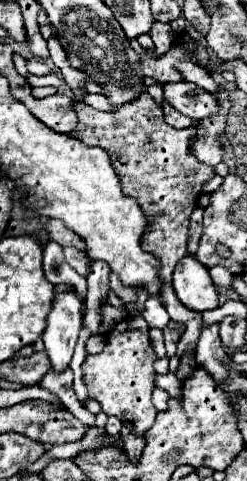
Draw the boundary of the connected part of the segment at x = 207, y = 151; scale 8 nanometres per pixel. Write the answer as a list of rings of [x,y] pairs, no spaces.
[[[218,87],[220,95],[218,95],[218,103],[220,103],[220,109],[218,109],[218,115],[214,117],[206,117],[204,121],[198,121],[194,125],[198,125],[198,133],[196,133],[196,139],[194,143],[190,145],[190,151],[192,155],[202,161],[202,163],[208,163],[208,165],[218,165],[222,161],[222,145],[220,145],[220,137],[224,133],[224,127],[226,127],[226,117],[230,113],[230,101],[228,101],[228,93],[224,91],[224,87]]]

